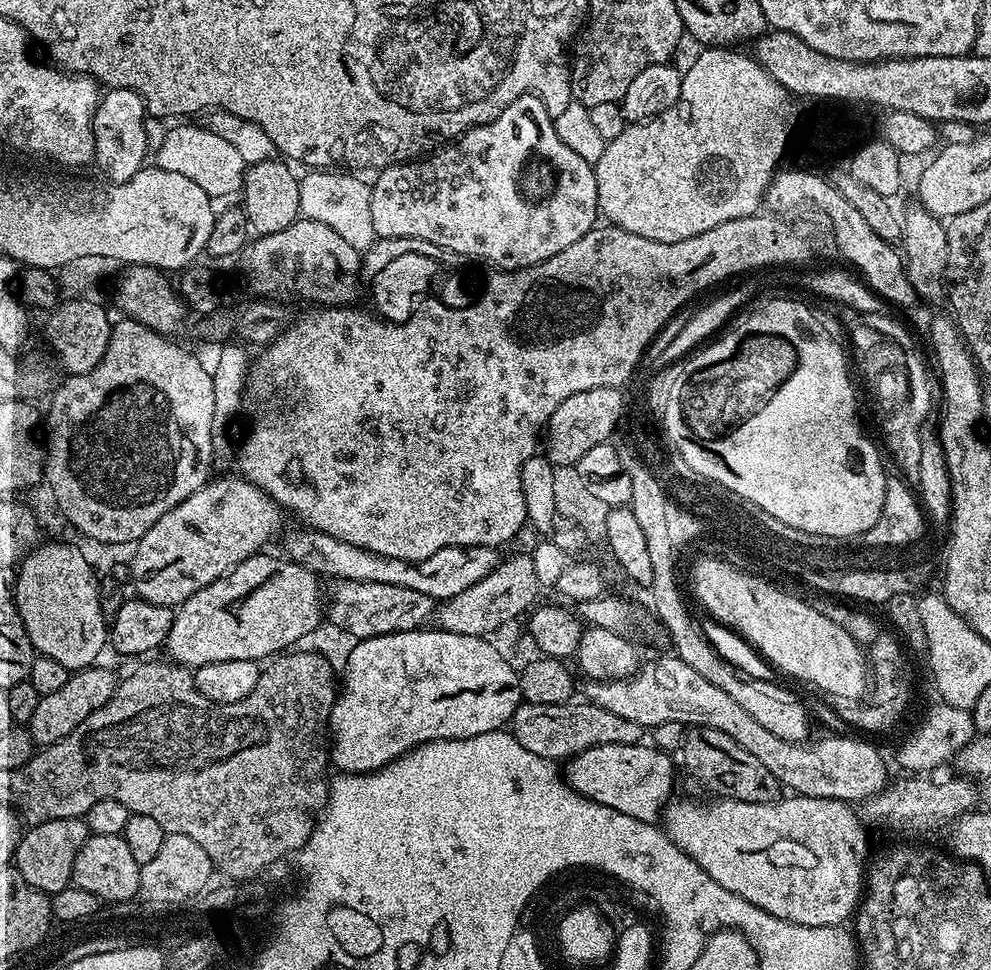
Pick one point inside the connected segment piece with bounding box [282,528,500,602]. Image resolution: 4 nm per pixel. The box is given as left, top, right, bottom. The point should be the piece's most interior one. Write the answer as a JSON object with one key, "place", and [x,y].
{"place":[446,574]}

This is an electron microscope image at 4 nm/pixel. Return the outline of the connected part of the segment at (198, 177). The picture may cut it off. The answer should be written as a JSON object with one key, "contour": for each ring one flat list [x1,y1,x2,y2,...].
{"contour":[[180,122,164,136,157,152,154,152,155,167,168,170,170,173,181,174,190,182,195,182,206,194,214,200,236,195,243,189,244,159,239,157,238,150,228,146,228,143,214,134,202,124]]}

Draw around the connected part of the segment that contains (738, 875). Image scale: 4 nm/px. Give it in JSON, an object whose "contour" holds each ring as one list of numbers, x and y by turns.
{"contour":[[795,794,785,795,770,804,716,798,705,808,692,800,678,800,669,803,666,808,668,836,690,858,694,858,694,862,698,862,702,870,714,878,714,882,738,894,738,898,766,910,766,914,774,914,774,918,802,926,834,928,853,919,860,906,860,897,864,895,870,855,869,829,861,813,852,809,855,807,851,803]]}

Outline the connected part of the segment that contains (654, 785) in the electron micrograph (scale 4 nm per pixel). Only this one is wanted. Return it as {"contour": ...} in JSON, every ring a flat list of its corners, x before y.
{"contour":[[644,742,603,744,572,757,567,765,568,772,566,768,566,779,572,789,587,800,630,814,630,818,638,818,647,824,656,824,656,815,659,812,661,815,673,799,672,783,676,780,676,772,672,769,672,759,669,753]]}

